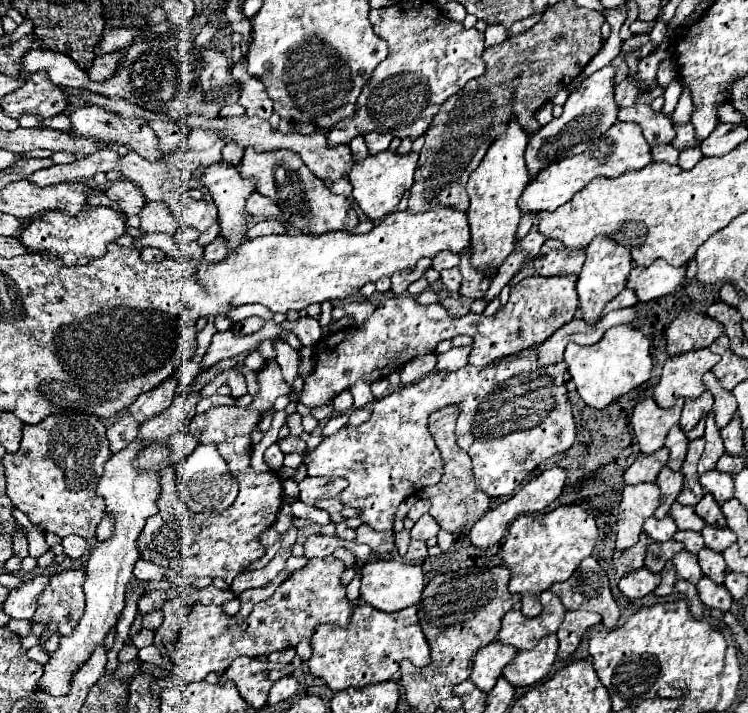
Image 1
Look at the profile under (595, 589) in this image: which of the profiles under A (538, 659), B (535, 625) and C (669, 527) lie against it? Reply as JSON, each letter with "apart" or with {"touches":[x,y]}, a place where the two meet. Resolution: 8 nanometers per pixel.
{"A":"apart","B":{"touches":[559,599]},"C":"apart"}

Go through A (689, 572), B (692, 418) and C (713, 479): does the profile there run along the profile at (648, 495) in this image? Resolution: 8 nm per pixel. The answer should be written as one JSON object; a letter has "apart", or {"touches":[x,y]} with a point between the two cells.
{"A":"apart","B":"apart","C":"apart"}

